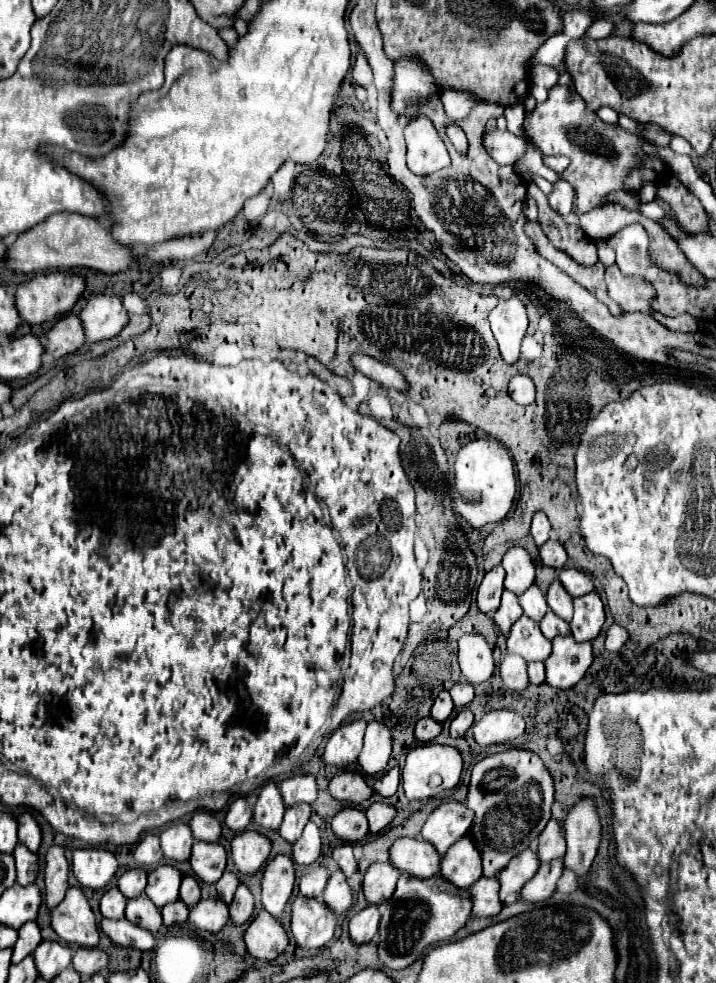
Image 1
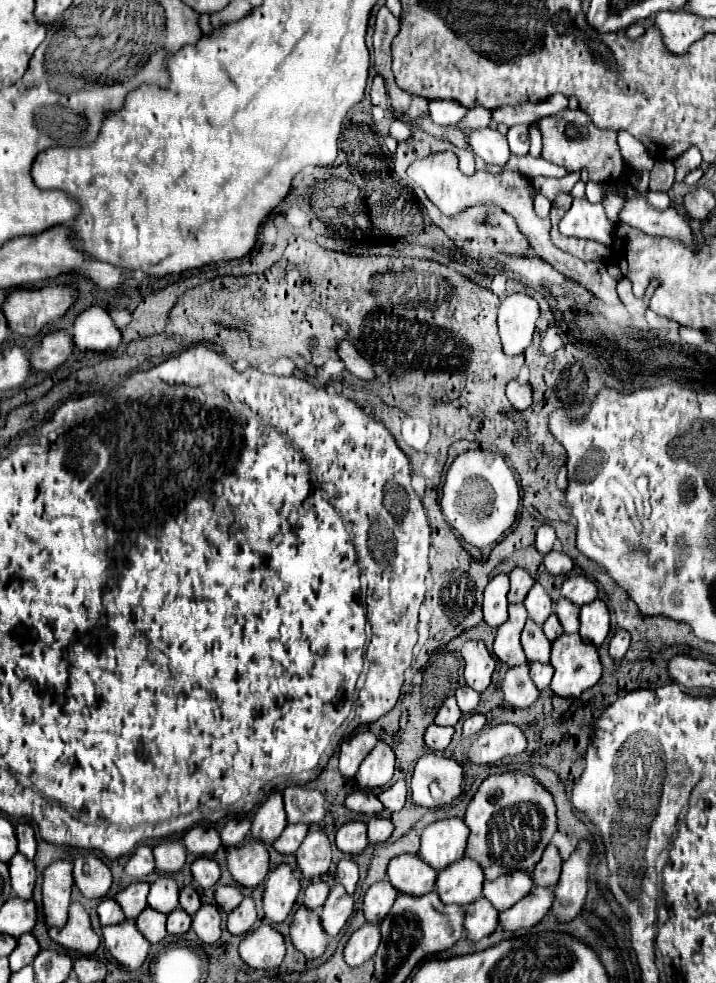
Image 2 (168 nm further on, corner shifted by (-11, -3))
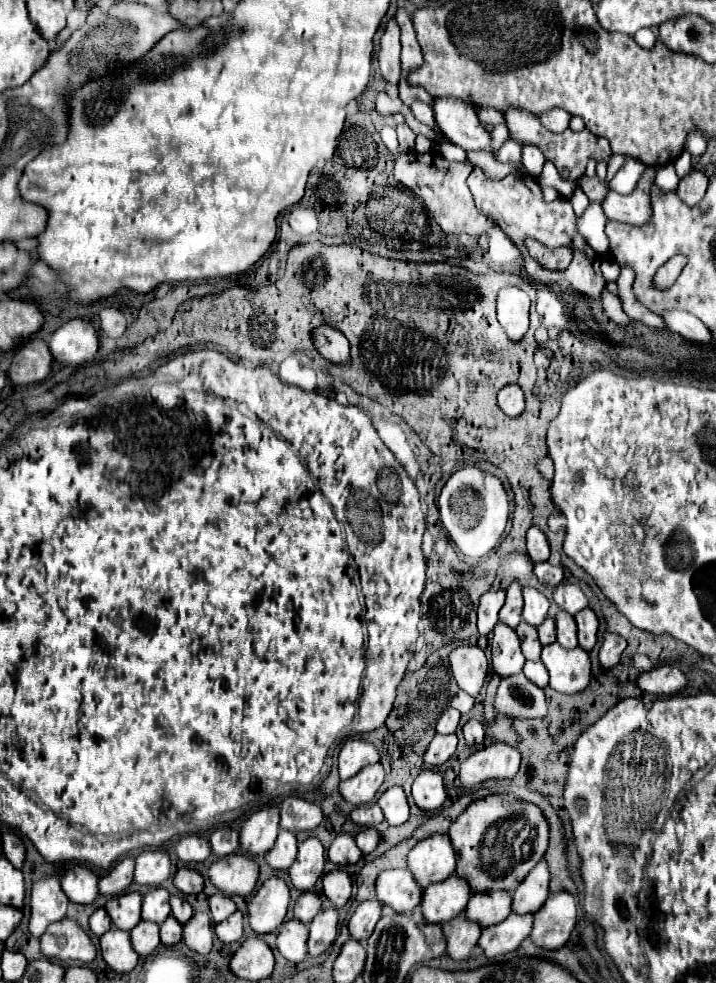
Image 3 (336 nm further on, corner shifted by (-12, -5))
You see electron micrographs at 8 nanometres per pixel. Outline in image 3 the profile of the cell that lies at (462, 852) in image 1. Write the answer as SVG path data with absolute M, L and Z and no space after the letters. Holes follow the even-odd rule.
M455 874L445 882L427 886L421 898L421 914L425 924L445 924L457 918L469 902L469 884Z

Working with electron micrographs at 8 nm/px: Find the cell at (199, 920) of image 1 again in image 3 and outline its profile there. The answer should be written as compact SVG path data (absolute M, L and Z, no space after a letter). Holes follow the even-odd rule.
M195 912L191 920L183 926L183 942L189 950L197 954L209 954L213 946L213 928L211 918L205 912Z

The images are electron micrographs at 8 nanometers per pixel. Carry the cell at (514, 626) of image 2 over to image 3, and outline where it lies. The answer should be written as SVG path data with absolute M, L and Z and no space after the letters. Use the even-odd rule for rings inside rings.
M497 624L493 630L493 640L491 640L491 666L493 672L501 678L517 674L523 670L525 656L519 648L519 638L515 630L509 630L509 626Z

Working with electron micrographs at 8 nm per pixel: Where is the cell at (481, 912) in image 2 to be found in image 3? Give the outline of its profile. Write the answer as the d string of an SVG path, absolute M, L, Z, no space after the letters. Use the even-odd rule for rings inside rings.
M457 916L451 922L443 924L443 934L447 940L447 956L453 960L463 960L471 954L471 950L477 946L477 938L481 934L481 928L473 922L465 922L465 918Z

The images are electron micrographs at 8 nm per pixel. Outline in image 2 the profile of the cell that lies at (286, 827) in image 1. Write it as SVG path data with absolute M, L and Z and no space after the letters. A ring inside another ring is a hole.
M288 824L282 832L282 836L274 842L274 848L282 854L294 854L302 840L308 834L308 824Z

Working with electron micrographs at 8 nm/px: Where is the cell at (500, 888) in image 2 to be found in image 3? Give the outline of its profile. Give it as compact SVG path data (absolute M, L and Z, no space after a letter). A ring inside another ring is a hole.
M505 892L473 894L465 908L465 918L471 922L477 922L481 928L495 926L511 914L509 902L511 902L511 896Z

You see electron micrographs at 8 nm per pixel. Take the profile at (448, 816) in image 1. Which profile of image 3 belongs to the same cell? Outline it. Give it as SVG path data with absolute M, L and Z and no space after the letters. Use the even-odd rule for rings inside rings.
M429 836L407 854L407 870L425 888L449 878L455 872L455 860L457 856L449 836Z

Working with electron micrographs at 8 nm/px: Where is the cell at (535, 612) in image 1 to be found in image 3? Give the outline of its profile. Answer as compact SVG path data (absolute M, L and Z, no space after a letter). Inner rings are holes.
M525 586L523 588L523 600L525 600L525 606L523 606L523 620L531 626L539 626L545 618L547 618L547 610L549 610L549 600L535 588L531 586Z

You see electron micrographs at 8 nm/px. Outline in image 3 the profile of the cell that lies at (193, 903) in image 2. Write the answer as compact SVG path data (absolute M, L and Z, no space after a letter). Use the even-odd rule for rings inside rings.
M171 896L171 916L173 916L177 922L185 924L185 922L191 918L191 914L193 914L193 910L191 910L191 906L189 906L187 900L183 900L183 898L179 898L179 896Z

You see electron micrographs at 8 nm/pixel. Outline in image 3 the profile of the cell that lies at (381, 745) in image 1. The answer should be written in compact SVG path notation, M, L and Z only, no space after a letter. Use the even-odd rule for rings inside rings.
M377 762L377 764L369 766L367 770L361 770L361 774L357 774L349 780L341 780L339 794L349 804L355 804L355 806L369 804L373 800L375 792L379 790L383 778L385 778L383 766Z

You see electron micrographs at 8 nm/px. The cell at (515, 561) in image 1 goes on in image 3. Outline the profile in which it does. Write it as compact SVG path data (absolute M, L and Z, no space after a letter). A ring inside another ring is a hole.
M513 582L507 588L507 596L505 596L505 604L499 612L499 622L517 628L517 624L521 622L521 586L517 582Z

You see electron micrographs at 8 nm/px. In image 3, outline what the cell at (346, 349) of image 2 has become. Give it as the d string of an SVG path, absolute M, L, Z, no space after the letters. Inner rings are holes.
M321 324L311 330L311 336L313 336L315 350L329 362L341 364L349 360L349 342L337 328Z

